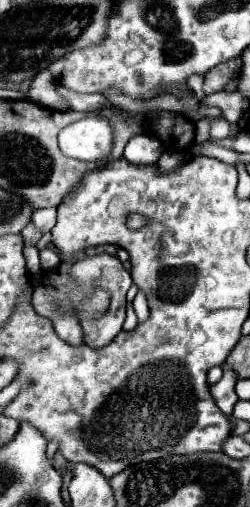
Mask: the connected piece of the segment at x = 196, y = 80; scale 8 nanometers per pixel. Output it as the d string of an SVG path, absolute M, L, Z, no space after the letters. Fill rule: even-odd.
M192 75L187 80L187 85L189 86L190 89L193 90L196 97L198 97L200 103L202 103L203 100L206 98L206 95L201 87L203 86L203 82L204 82L204 76L202 75Z

